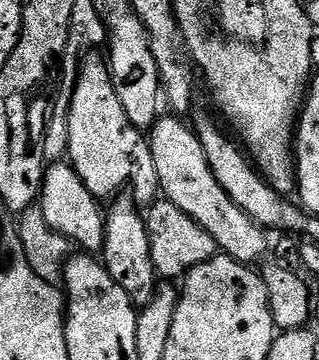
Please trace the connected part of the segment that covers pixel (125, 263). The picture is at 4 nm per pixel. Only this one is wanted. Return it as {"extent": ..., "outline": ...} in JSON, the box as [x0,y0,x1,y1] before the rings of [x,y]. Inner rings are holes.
{"extent":[102,195,158,306],"outline":[[[117,195],[111,204],[112,209],[109,207],[106,212],[104,226],[106,238],[104,239],[102,263],[110,274],[110,278],[114,278],[114,282],[118,282],[118,286],[122,286],[122,290],[126,290],[126,294],[132,299],[132,303],[143,306],[150,302],[150,298],[158,287],[156,267],[150,258],[148,225],[141,209],[131,195]]]}

